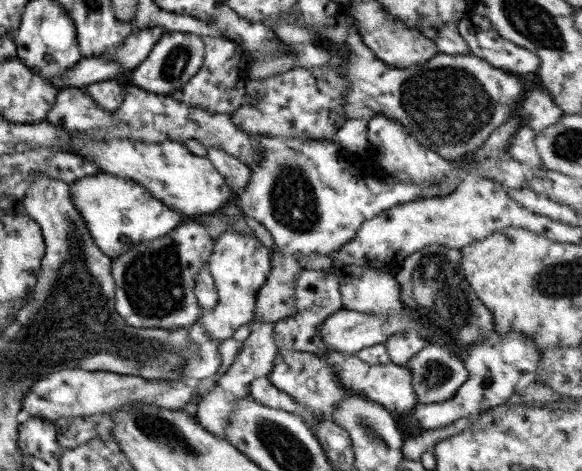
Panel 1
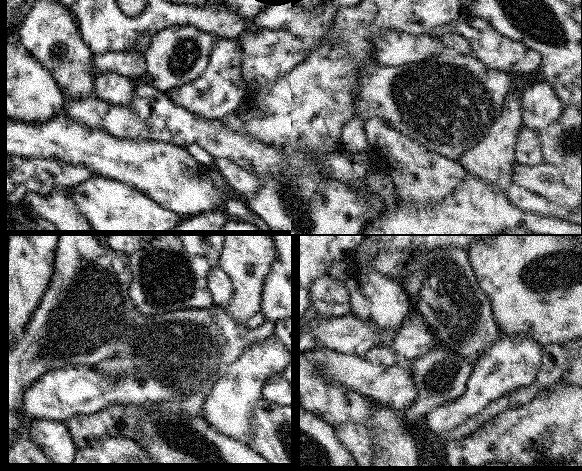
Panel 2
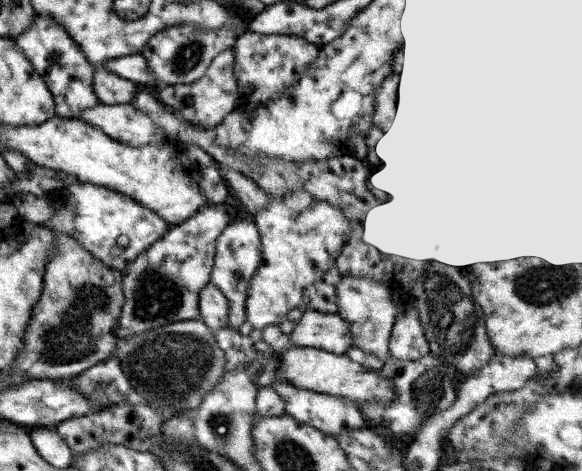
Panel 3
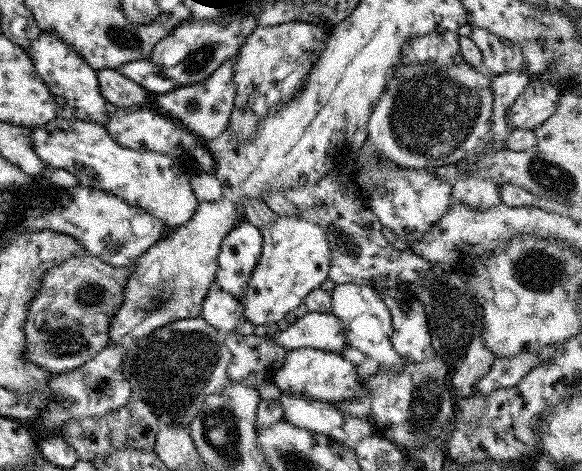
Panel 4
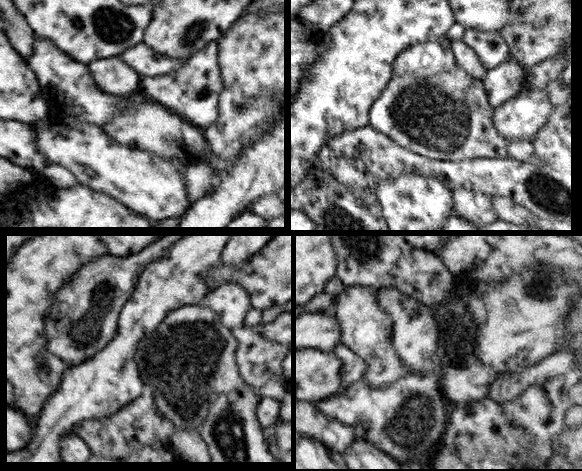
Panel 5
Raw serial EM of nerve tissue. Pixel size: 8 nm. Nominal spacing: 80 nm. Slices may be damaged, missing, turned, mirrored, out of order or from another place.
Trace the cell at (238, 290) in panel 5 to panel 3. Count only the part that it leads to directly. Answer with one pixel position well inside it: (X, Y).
(213, 306)

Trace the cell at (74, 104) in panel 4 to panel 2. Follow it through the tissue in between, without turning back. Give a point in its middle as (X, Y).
(50, 34)

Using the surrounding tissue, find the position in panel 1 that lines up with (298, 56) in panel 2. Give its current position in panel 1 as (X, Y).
(305, 58)

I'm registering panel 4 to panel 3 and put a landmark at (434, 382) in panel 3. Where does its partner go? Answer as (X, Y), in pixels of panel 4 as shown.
(436, 381)

